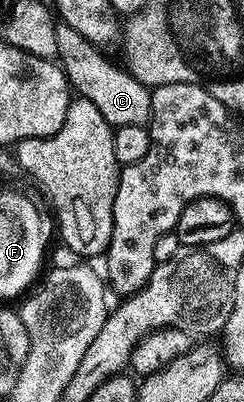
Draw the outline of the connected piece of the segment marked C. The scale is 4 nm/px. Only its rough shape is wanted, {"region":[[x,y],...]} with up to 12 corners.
{"region":[[67,23],[57,62],[110,127],[147,126],[151,88]]}

